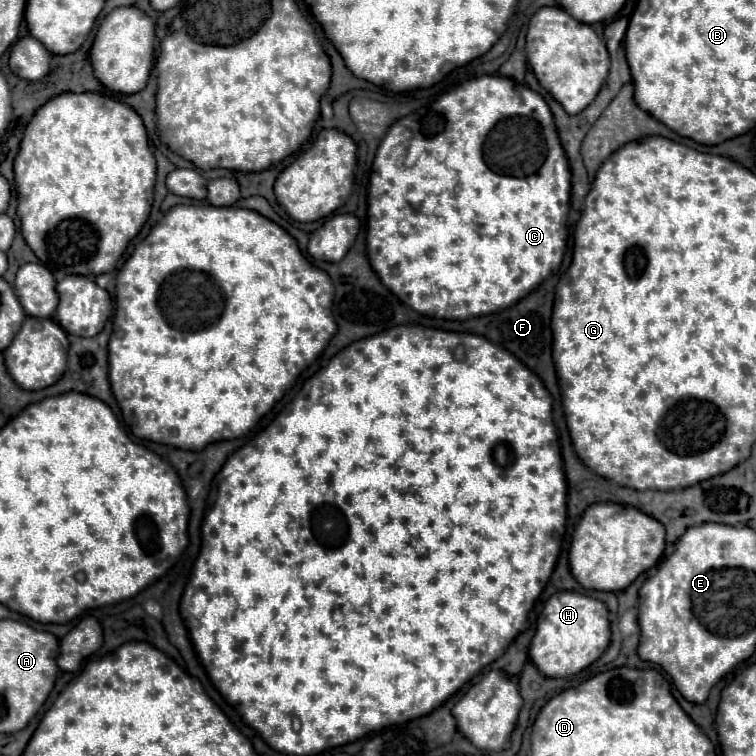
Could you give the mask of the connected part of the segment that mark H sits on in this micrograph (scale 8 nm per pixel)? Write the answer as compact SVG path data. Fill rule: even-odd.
M559 591L549 597L529 647L529 657L545 677L569 677L595 663L611 641L609 611L605 603L575 593Z

